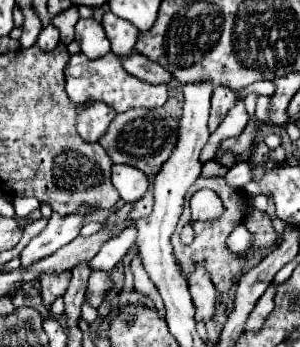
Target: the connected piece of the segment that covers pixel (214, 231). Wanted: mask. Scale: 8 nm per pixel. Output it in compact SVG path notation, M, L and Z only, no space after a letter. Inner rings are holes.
M199 177L199 179L189 187L189 191L187 191L183 215L181 215L181 219L179 219L177 231L173 233L173 249L175 249L177 261L179 261L181 267L183 267L183 273L185 273L185 275L193 273L193 269L195 269L197 265L205 267L205 269L211 273L211 279L213 279L213 283L215 283L215 289L221 291L221 293L227 293L227 291L233 287L233 279L235 279L239 273L243 273L243 265L245 265L245 261L247 261L245 257L231 253L231 251L227 249L227 245L225 245L225 239L229 237L229 233L231 233L239 223L243 223L243 219L245 219L245 215L243 215L243 201L245 201L245 195L243 195L239 189L227 187L227 183L225 183L223 177ZM199 189L211 189L211 191L215 191L215 193L221 197L221 201L223 201L225 211L223 211L221 217L217 217L217 219L213 219L213 221L195 221L195 223L193 223L195 241L193 241L191 245L183 245L183 243L179 241L179 233L181 233L181 227L185 225L185 221L189 221L189 217L191 217L189 199L191 199L191 195L197 193Z

